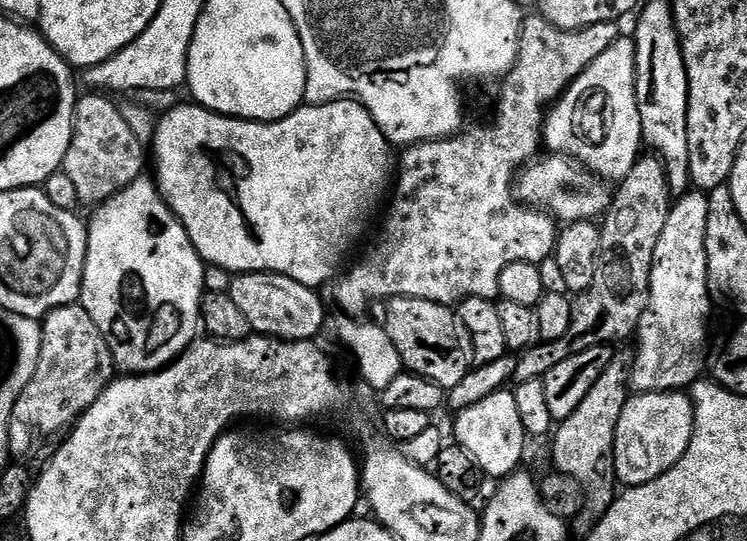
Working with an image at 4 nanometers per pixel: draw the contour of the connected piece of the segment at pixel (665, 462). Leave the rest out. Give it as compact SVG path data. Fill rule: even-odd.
M687 391L642 392L629 395L626 406L622 410L622 418L618 418L618 434L614 442L617 481L624 486L635 486L656 480L662 474L666 474L666 470L670 470L680 461L682 454L686 454L693 430L694 406L691 395Z

